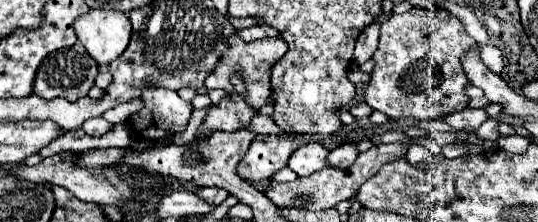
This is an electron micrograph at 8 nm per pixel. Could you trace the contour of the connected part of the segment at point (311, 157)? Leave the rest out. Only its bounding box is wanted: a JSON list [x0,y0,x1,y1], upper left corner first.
[288,144,330,176]

